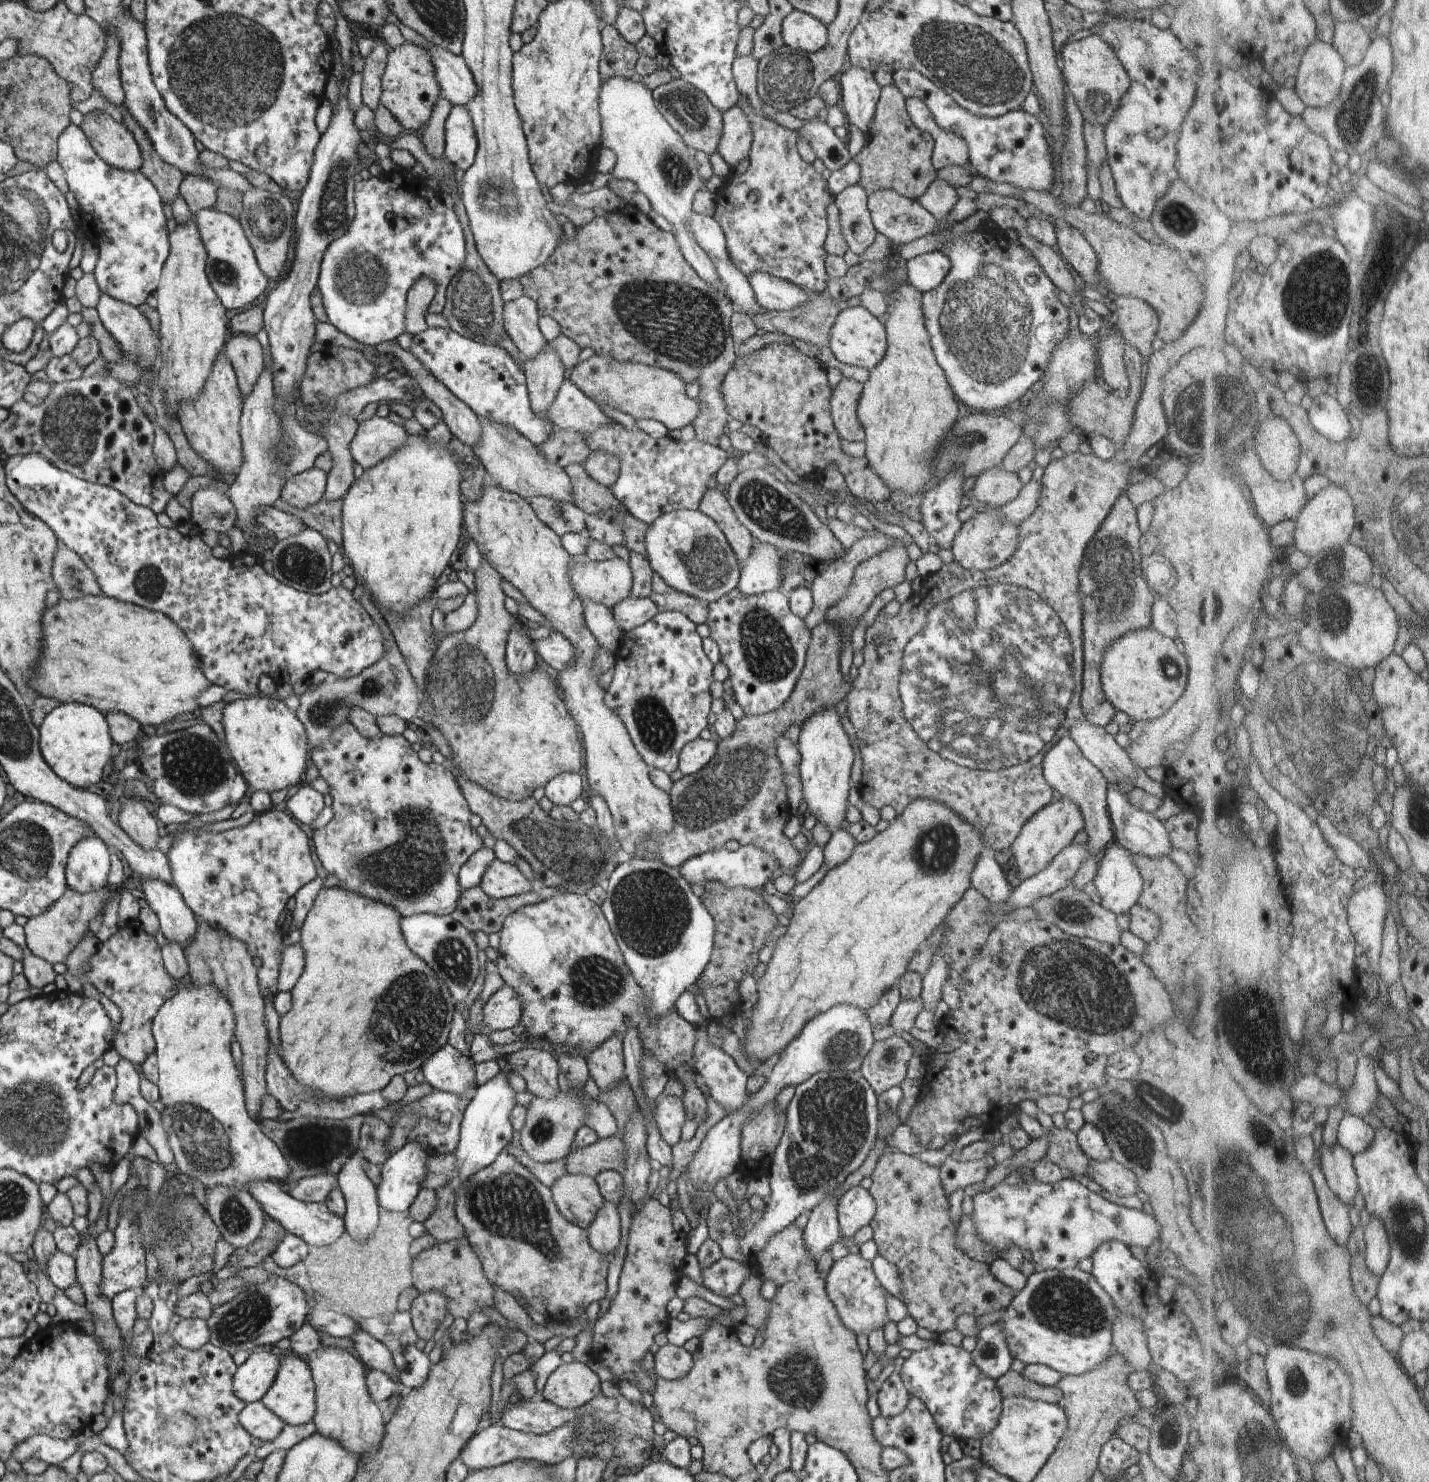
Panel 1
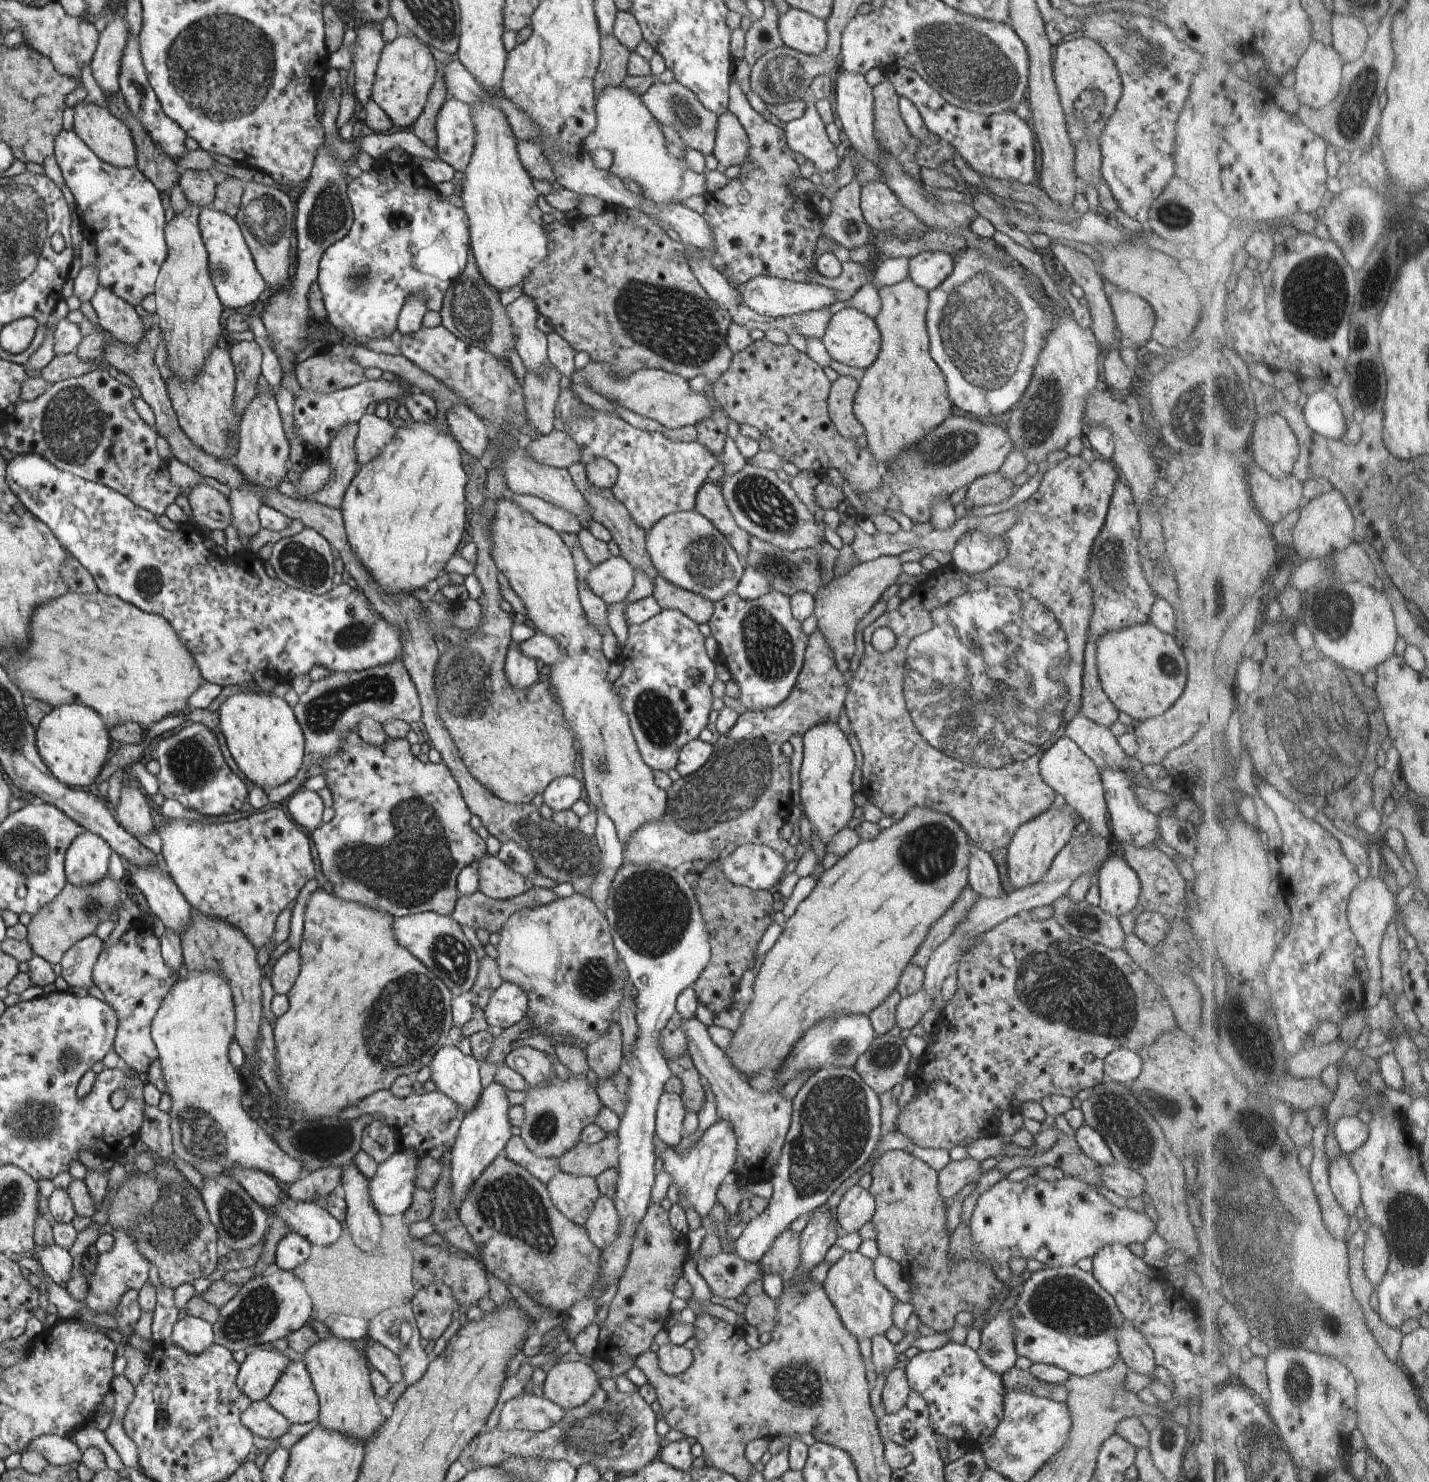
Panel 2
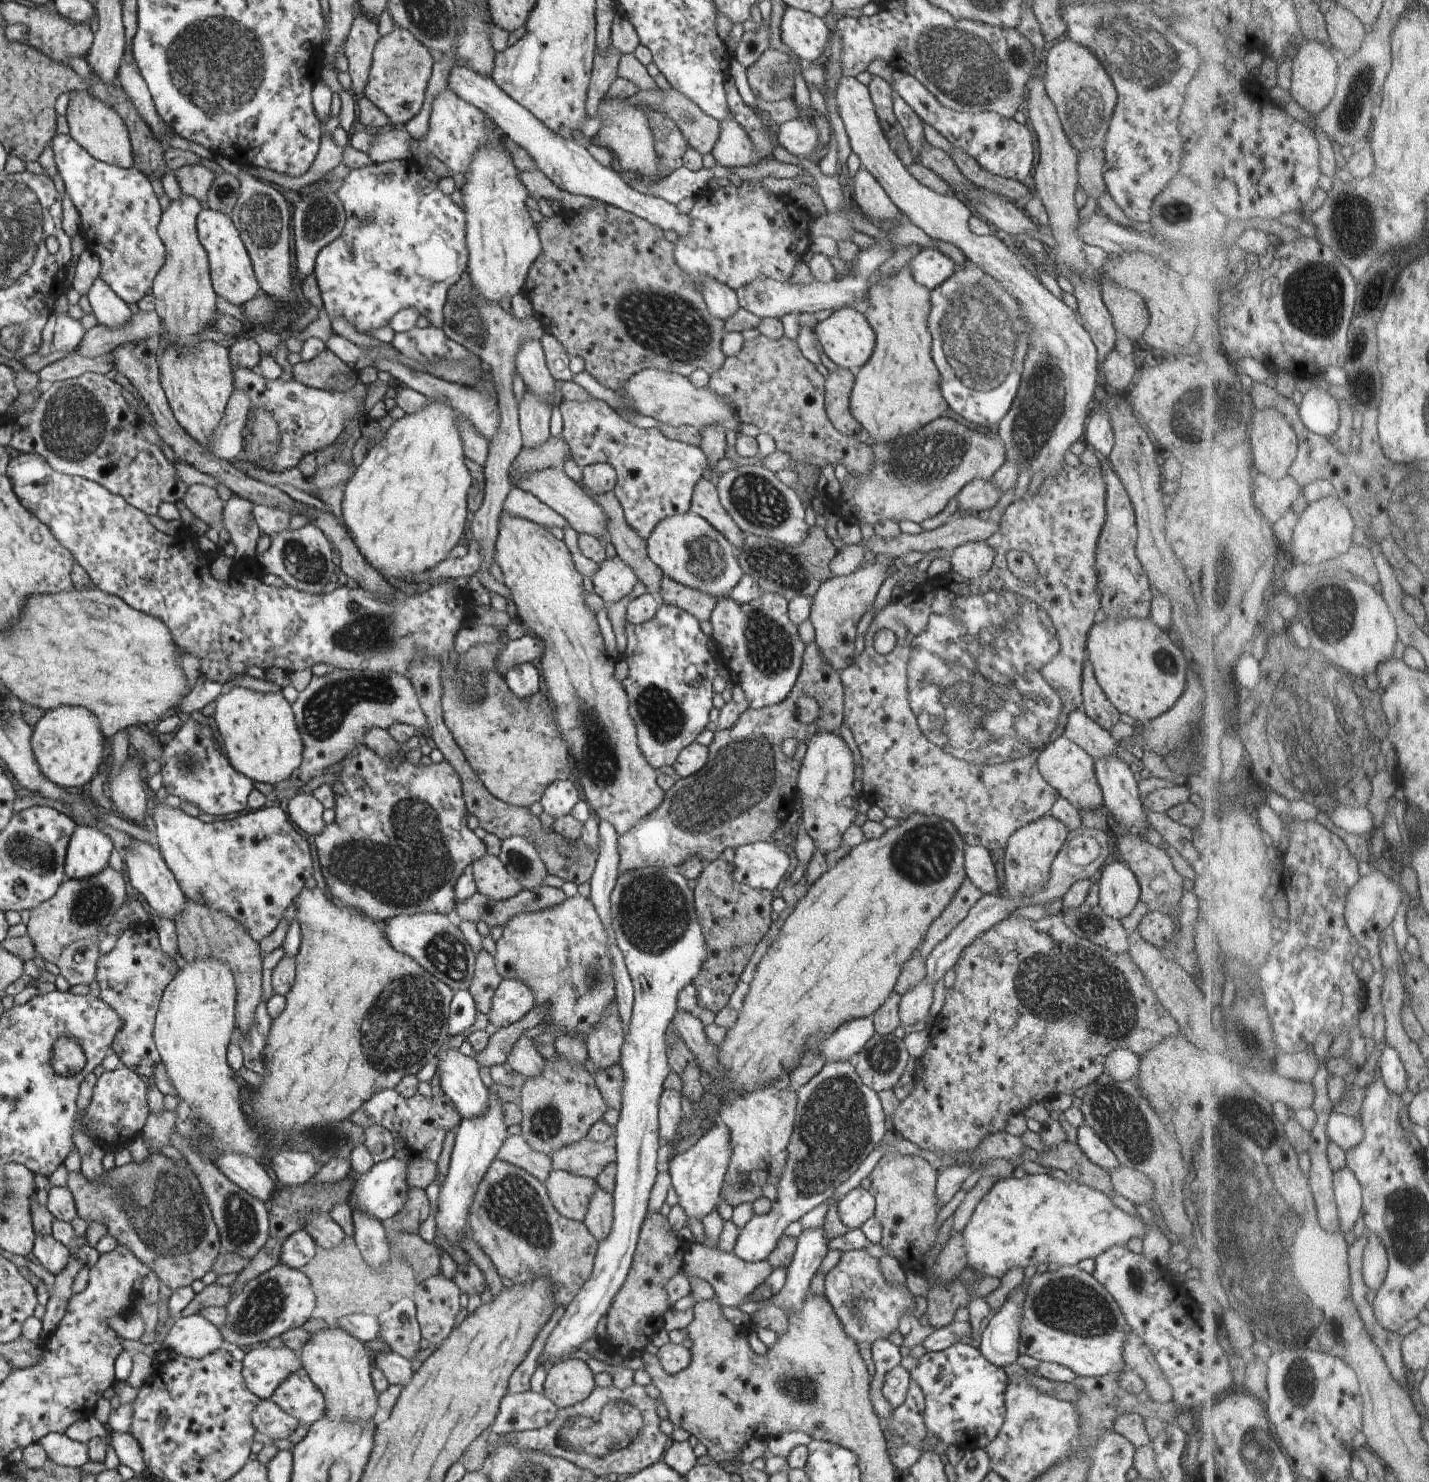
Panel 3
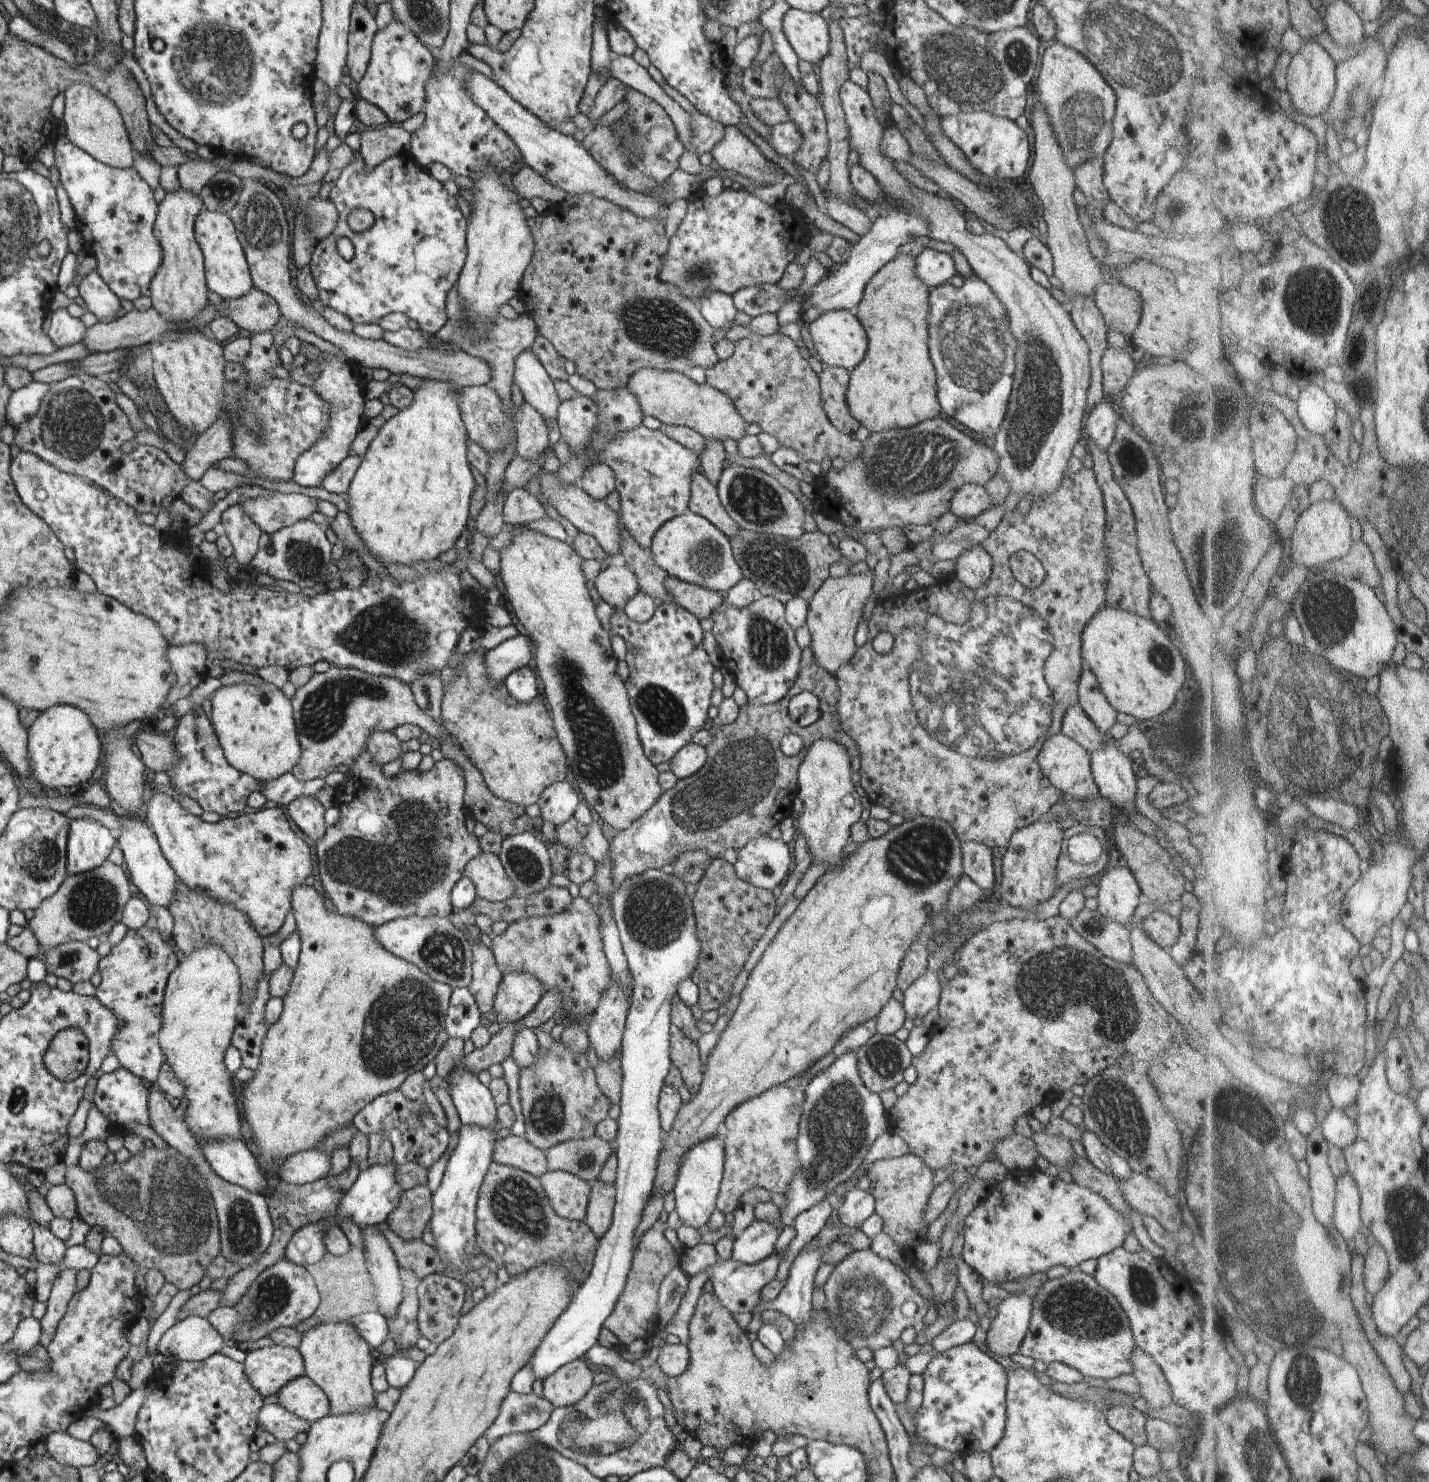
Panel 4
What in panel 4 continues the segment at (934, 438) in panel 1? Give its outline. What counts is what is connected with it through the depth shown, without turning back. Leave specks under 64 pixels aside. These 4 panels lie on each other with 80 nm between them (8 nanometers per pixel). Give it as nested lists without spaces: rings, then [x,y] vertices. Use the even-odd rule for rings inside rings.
[[[898,254],[894,257],[868,282],[865,296],[854,311],[867,330],[869,347],[862,362],[851,372],[845,397],[851,415],[872,433],[912,428],[940,414],[936,398],[937,374],[929,355],[930,288],[916,276],[915,264],[913,256]]]

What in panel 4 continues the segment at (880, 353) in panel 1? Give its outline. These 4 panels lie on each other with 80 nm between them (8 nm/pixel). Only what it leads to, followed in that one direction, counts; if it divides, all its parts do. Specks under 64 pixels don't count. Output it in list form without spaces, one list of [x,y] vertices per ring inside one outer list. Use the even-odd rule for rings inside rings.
[[[848,309],[828,311],[808,325],[815,349],[822,358],[822,363],[831,367],[842,367],[852,372],[866,356],[869,336],[865,326],[854,311]]]

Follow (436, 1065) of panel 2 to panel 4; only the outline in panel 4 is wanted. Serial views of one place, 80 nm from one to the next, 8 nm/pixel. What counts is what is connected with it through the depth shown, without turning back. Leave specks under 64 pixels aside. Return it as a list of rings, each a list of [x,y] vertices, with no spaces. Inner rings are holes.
[[[462,1060],[456,1061],[446,1080],[461,1124],[498,1128],[497,1106],[490,1089],[476,1073],[460,1064]]]

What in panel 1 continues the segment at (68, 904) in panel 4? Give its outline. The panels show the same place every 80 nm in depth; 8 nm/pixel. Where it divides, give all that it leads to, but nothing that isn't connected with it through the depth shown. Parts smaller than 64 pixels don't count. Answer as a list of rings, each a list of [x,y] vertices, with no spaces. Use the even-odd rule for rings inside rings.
[[[68,889],[46,912],[28,919],[24,926],[27,949],[52,966],[58,962],[65,964],[74,948],[77,947],[76,944],[80,942],[82,934],[86,932],[88,922],[102,910],[104,900],[106,900],[106,890],[100,889],[82,894]]]

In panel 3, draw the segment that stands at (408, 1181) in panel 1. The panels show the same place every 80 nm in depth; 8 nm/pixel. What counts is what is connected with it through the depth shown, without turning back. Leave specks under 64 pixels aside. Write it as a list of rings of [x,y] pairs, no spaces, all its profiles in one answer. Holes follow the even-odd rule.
[[[394,1156],[388,1160],[375,1163],[370,1172],[360,1175],[356,1184],[354,1184],[350,1200],[348,1200],[352,1212],[354,1209],[360,1209],[380,1222],[386,1218],[395,1217],[408,1200],[410,1187],[407,1183],[407,1167],[409,1164],[410,1162]]]

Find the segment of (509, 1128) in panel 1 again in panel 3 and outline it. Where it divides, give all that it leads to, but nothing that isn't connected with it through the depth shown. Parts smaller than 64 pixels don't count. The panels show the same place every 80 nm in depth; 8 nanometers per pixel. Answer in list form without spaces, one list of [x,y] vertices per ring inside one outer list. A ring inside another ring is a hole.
[[[490,1090],[487,1102],[490,1104],[481,1115],[469,1119],[460,1118],[458,1127],[456,1127],[455,1143],[447,1177],[439,1188],[438,1212],[435,1215],[435,1221],[450,1244],[456,1246],[459,1246],[466,1234],[470,1233],[467,1224],[468,1211],[478,1185],[492,1161],[497,1158],[504,1141],[509,1137],[509,1126],[506,1124],[503,1111],[504,1103],[500,1102]]]

